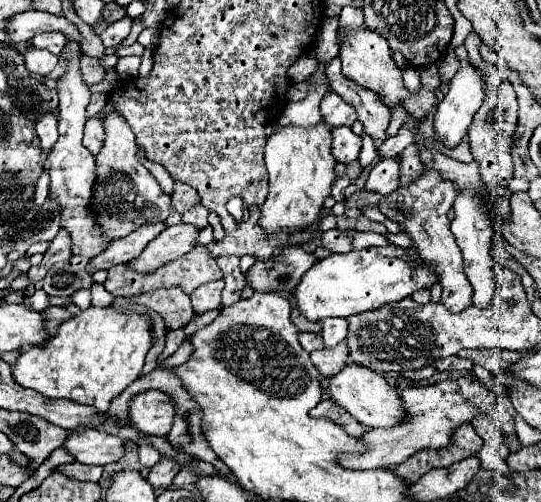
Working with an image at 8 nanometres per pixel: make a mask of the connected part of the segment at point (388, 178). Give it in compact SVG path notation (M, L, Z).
M384 158L380 160L372 170L370 176L364 184L366 192L374 192L374 194L392 194L398 186L398 166L400 166L400 158Z

